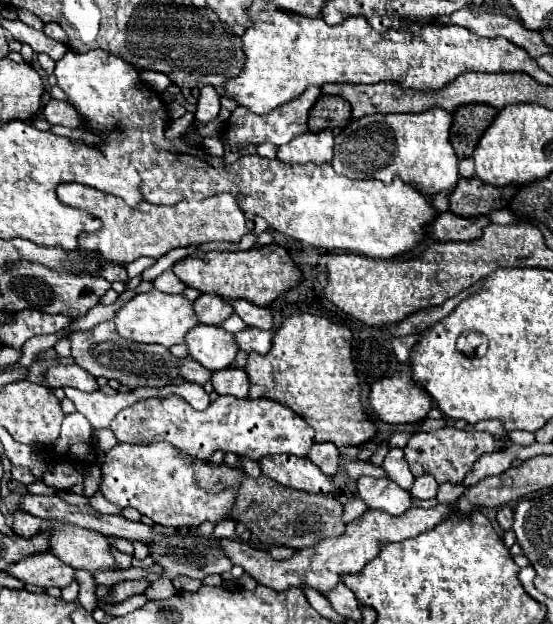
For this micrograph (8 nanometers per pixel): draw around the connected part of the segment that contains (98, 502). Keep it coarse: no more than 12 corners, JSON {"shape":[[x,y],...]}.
{"shape":[[100,491],[90,497],[90,507],[104,515],[120,515]]}

